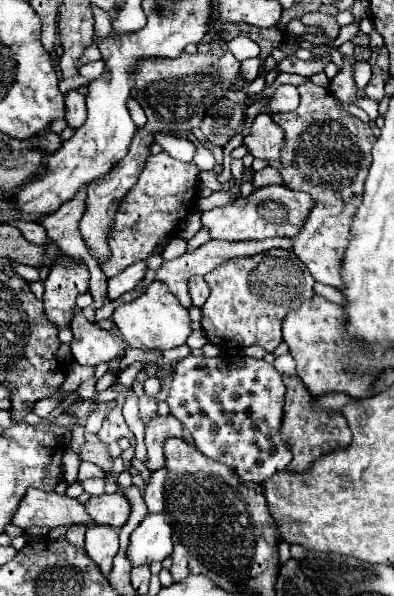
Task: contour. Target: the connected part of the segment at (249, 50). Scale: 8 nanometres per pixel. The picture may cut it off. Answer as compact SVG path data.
M240 35L240 37L230 39L230 51L244 61L244 59L248 59L248 57L258 57L260 47L258 47L250 37Z

